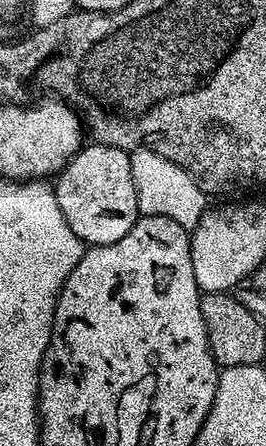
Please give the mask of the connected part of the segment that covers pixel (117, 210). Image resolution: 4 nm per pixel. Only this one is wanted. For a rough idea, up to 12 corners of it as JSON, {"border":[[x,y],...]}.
{"border":[[83,146],[53,189],[83,244],[140,218],[129,154]]}

